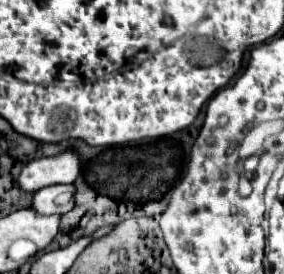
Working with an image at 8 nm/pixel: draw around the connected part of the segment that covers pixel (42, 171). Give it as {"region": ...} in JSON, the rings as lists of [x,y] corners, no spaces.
{"region":[[[66,150],[56,156],[28,162],[20,172],[18,184],[24,192],[36,192],[52,184],[72,184],[80,170],[82,162],[78,162],[78,154],[74,154],[74,150]]]}

